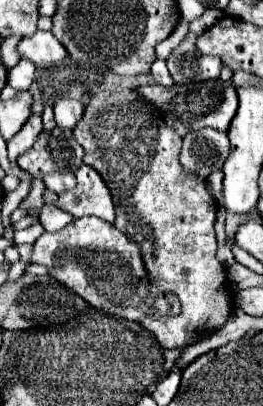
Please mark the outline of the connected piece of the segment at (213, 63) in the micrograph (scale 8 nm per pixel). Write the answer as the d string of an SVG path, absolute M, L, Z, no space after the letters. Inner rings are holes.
M189 32L167 58L167 68L171 72L171 78L177 84L211 80L211 78L219 78L221 74L219 58L199 54L195 50L195 40L197 40L197 34Z

